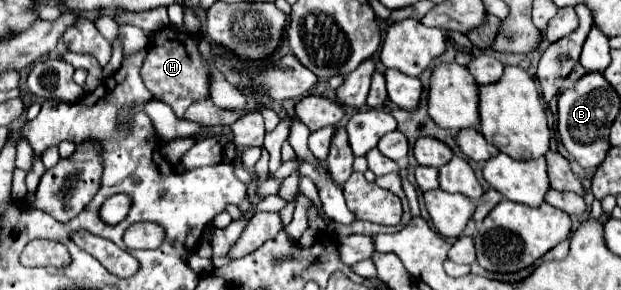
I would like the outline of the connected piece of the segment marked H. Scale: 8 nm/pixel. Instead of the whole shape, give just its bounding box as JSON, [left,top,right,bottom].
[140,27,210,119]

